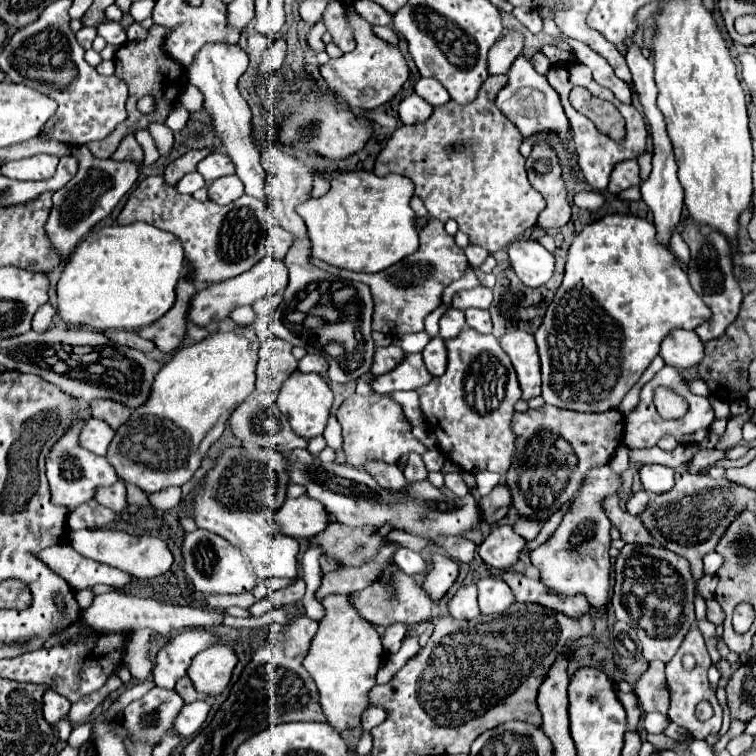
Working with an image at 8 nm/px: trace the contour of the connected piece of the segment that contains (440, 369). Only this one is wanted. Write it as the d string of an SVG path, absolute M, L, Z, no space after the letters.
M440 336L432 338L422 352L424 364L432 376L442 376L446 370L446 346Z

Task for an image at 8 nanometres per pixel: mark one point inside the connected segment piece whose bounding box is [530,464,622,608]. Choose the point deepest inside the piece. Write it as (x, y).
(575, 558)

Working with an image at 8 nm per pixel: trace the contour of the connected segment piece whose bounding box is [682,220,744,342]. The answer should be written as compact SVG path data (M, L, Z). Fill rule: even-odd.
M688 220L684 230L682 230L682 238L690 248L690 262L686 266L688 278L692 288L698 292L698 296L704 300L704 304L712 310L710 320L702 322L694 332L700 336L702 342L708 342L712 338L722 336L722 332L730 326L730 322L736 318L740 302L742 302L742 290L738 280L734 282L734 276L730 274L730 258L726 256L728 252L728 244L724 236L718 236L718 232L702 228L700 224Z

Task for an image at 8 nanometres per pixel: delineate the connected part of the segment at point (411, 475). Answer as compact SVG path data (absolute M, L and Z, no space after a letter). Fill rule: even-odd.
M410 454L408 456L408 464L404 468L404 476L410 482L422 482L422 480L426 480L426 474L428 474L428 470L426 470L422 458L418 454Z

